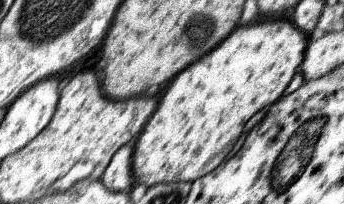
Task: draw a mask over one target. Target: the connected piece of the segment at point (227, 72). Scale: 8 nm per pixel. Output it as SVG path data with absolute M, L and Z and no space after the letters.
M286 19L250 22L239 25L217 48L177 74L134 144L132 169L135 184L146 184L149 188L159 183L193 182L215 170L233 150L247 120L284 95L285 88L299 71L309 42L309 35Z

